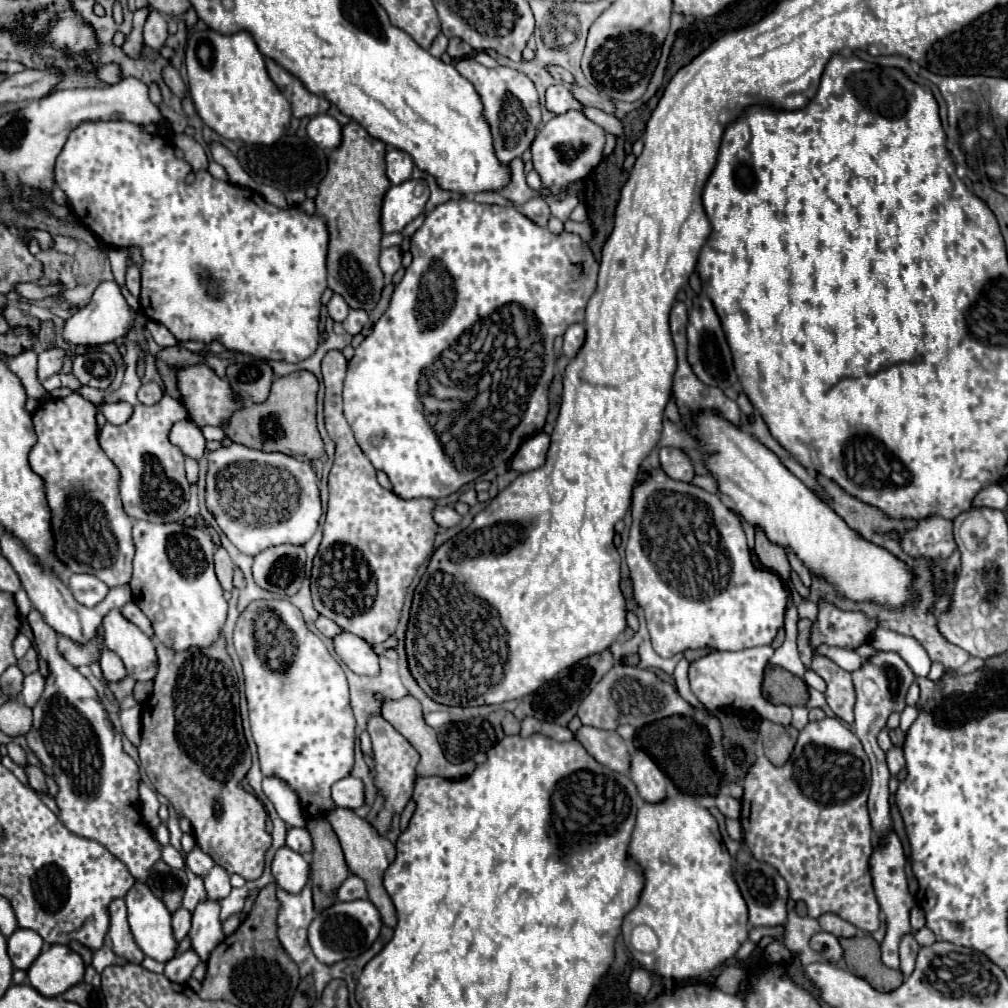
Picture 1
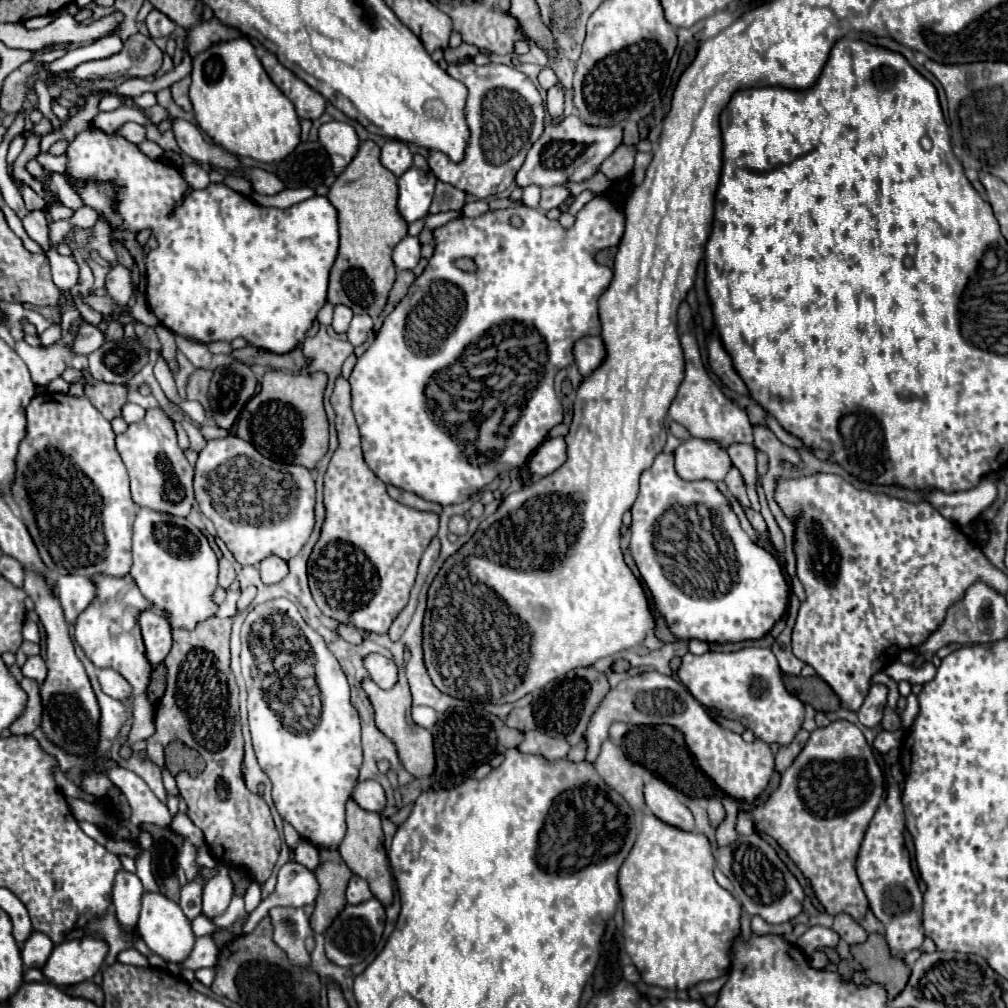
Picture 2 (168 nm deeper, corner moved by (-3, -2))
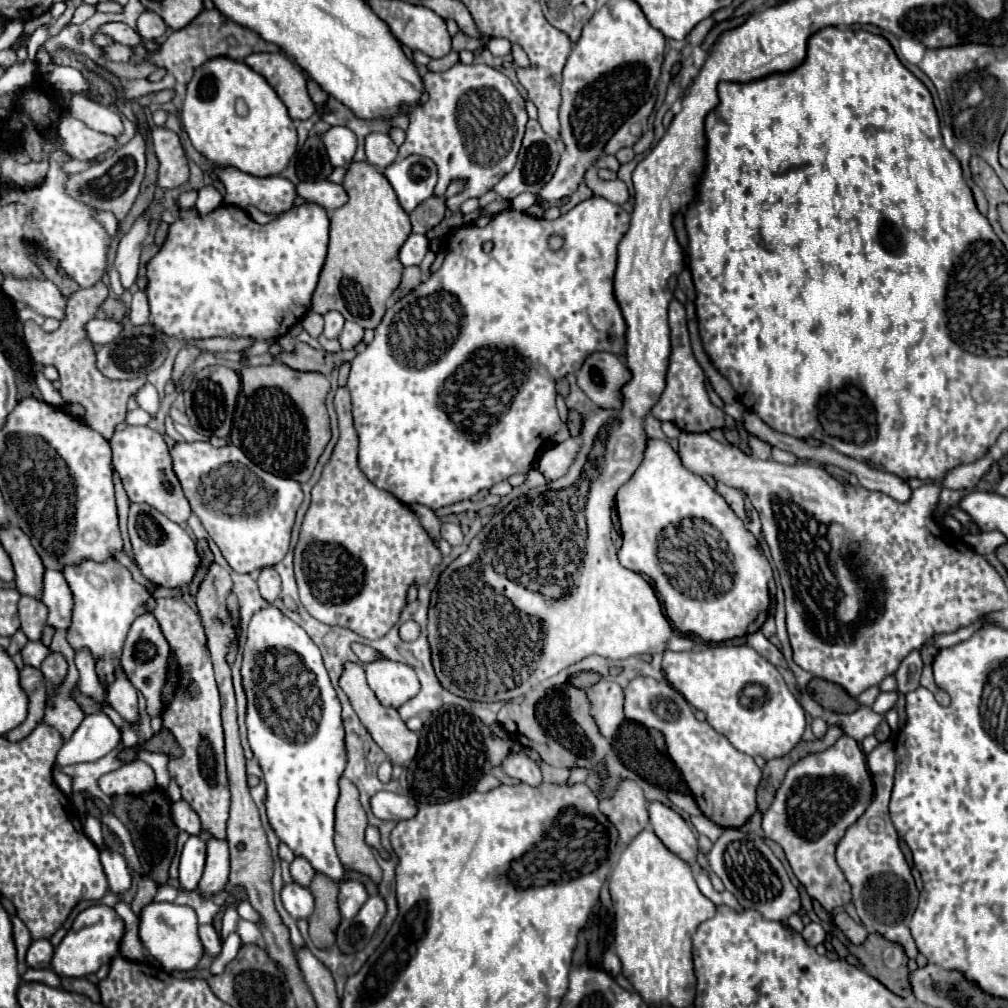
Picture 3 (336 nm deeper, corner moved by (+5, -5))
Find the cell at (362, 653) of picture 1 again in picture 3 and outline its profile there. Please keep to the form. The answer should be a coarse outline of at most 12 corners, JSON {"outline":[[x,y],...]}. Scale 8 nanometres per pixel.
{"outline":[[388,659],[368,663],[370,689],[400,707],[420,689],[412,667]]}

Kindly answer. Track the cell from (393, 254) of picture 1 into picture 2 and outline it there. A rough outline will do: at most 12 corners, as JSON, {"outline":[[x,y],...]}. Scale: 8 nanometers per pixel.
{"outline":[[406,236],[394,248],[398,270],[414,268],[420,262],[420,240]]}

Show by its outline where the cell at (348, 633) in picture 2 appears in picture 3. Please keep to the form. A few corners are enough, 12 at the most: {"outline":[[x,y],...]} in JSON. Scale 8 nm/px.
{"outline":[[354,643],[352,651],[364,663],[376,661],[378,651],[368,645]]}

